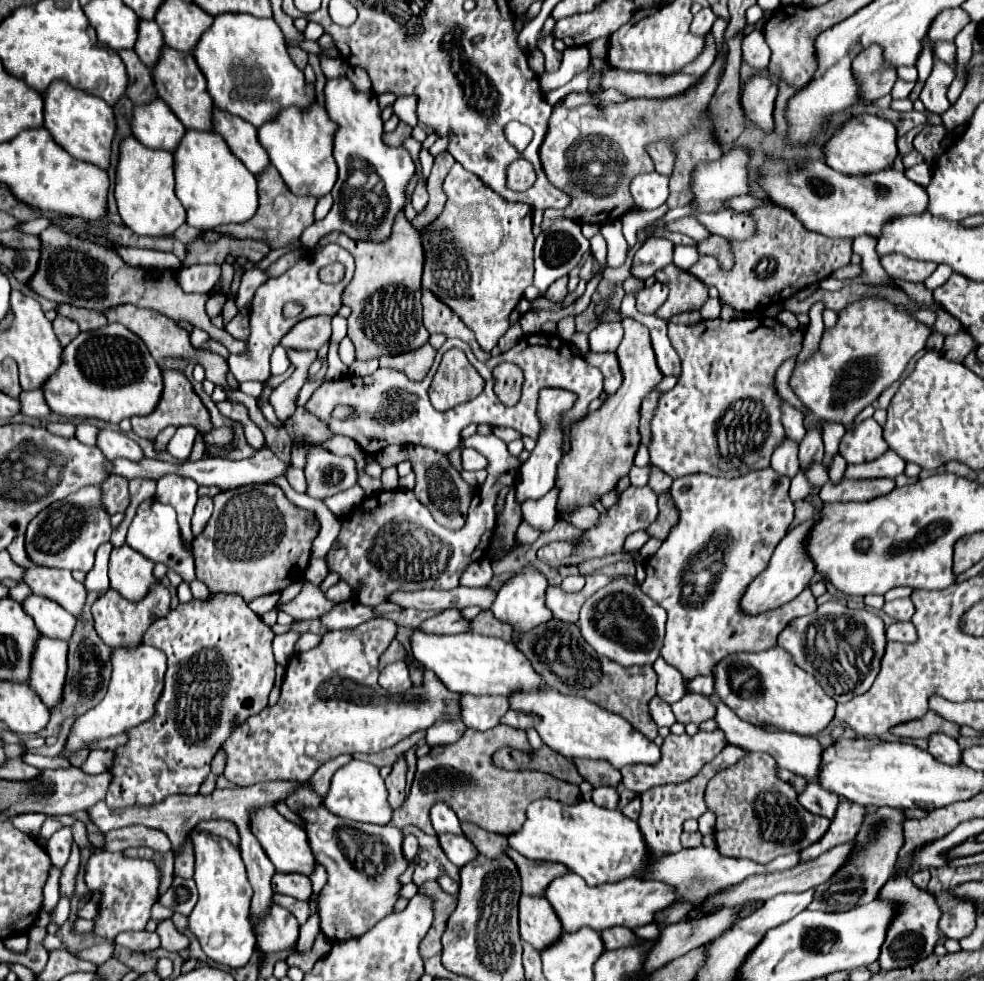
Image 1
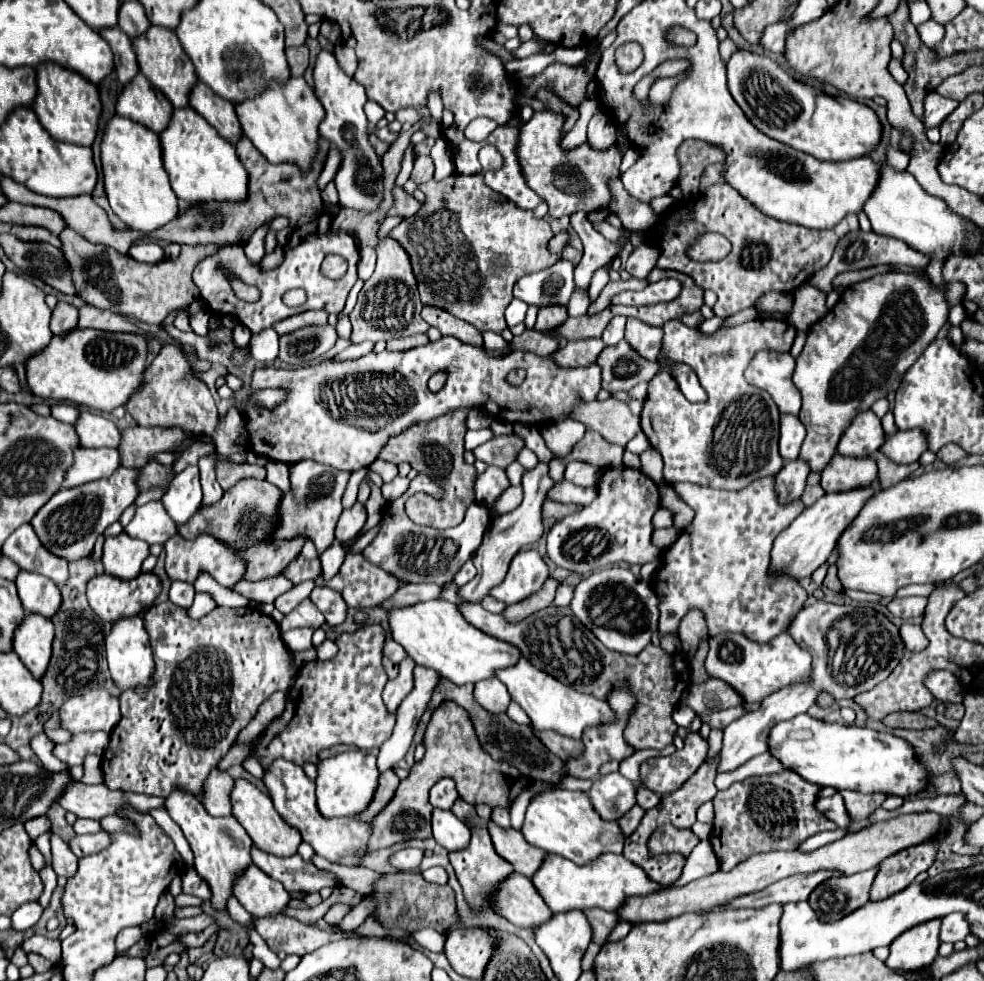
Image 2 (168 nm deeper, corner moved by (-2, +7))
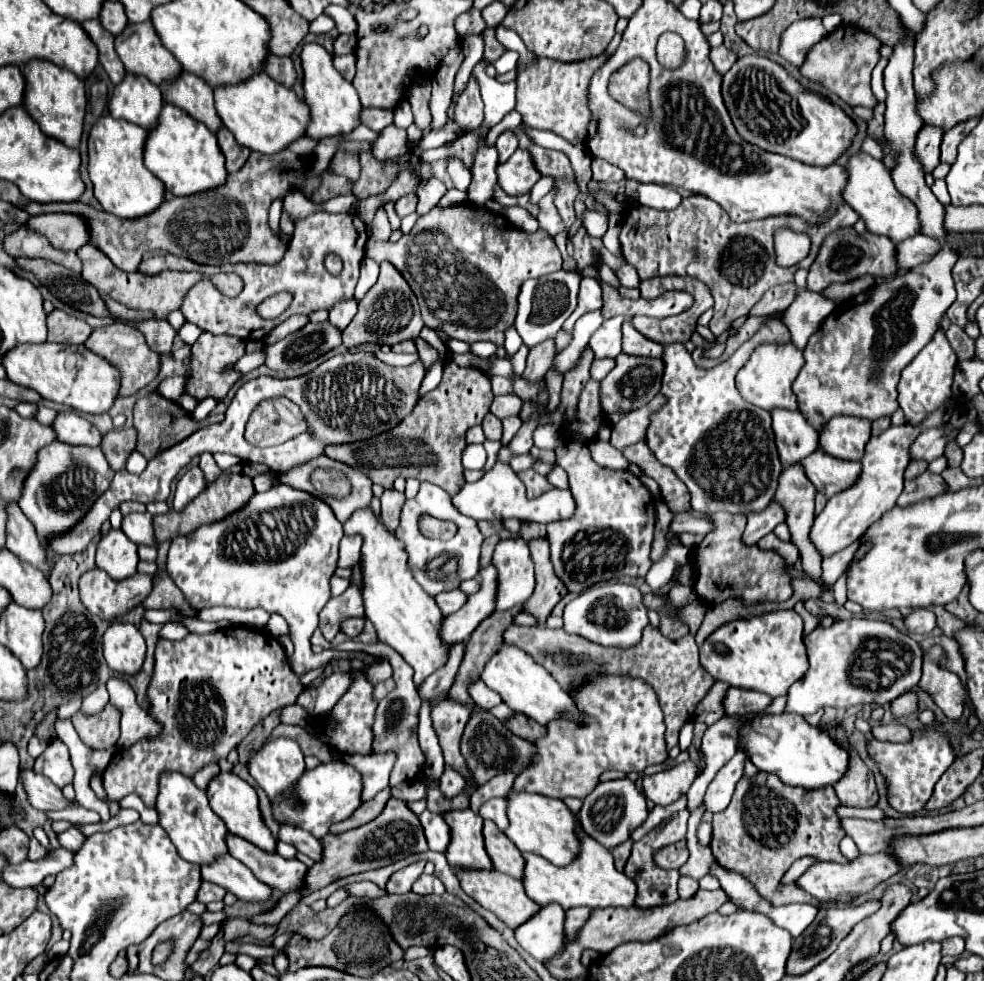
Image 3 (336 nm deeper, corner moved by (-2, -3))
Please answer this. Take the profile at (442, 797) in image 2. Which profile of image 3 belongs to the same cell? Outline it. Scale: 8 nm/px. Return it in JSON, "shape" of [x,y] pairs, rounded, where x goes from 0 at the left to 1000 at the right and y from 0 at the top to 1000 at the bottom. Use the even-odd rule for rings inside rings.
{"shape":[[[451,781],[451,789],[447,791],[447,805],[451,807],[451,811],[453,811],[453,813],[463,811],[463,809],[470,805],[470,801],[474,801],[472,791],[470,791],[463,783]]]}

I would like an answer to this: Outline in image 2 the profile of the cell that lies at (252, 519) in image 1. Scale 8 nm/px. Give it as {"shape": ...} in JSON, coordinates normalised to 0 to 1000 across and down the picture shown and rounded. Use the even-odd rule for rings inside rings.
{"shape":[[[248,487],[240,495],[228,502],[226,510],[211,518],[201,518],[201,522],[185,536],[181,536],[181,544],[189,550],[197,550],[201,542],[213,542],[220,550],[226,550],[232,559],[238,559],[242,567],[250,573],[250,587],[246,587],[252,593],[262,593],[268,589],[276,589],[289,583],[289,579],[305,565],[311,548],[299,546],[293,550],[276,550],[278,542],[285,536],[285,524],[283,524],[283,512],[287,508],[287,499],[276,495],[270,489],[258,489]]]}

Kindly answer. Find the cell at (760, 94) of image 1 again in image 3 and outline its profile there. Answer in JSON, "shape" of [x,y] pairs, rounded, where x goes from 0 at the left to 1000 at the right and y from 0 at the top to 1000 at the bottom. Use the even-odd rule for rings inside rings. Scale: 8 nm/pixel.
{"shape":[[[754,57],[734,77],[734,98],[750,137],[787,157],[823,169],[843,169],[866,147],[870,126],[841,100],[815,90],[793,65],[774,57]]]}

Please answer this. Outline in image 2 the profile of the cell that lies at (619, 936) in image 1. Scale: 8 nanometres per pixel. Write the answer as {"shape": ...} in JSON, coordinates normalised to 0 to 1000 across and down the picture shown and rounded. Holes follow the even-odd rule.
{"shape":[[[602,926],[602,928],[596,928],[593,930],[602,948],[604,948],[604,954],[602,954],[602,960],[606,960],[608,964],[616,962],[618,960],[618,954],[620,950],[624,948],[624,944],[628,942],[628,932],[626,930],[616,930],[616,928],[610,928],[610,926]]]}

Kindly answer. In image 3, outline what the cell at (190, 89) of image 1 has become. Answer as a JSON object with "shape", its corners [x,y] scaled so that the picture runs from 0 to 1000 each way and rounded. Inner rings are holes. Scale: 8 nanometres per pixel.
{"shape":[[[152,22],[130,24],[116,43],[128,73],[144,75],[157,86],[179,80],[183,75],[181,61],[165,47],[157,27]]]}

